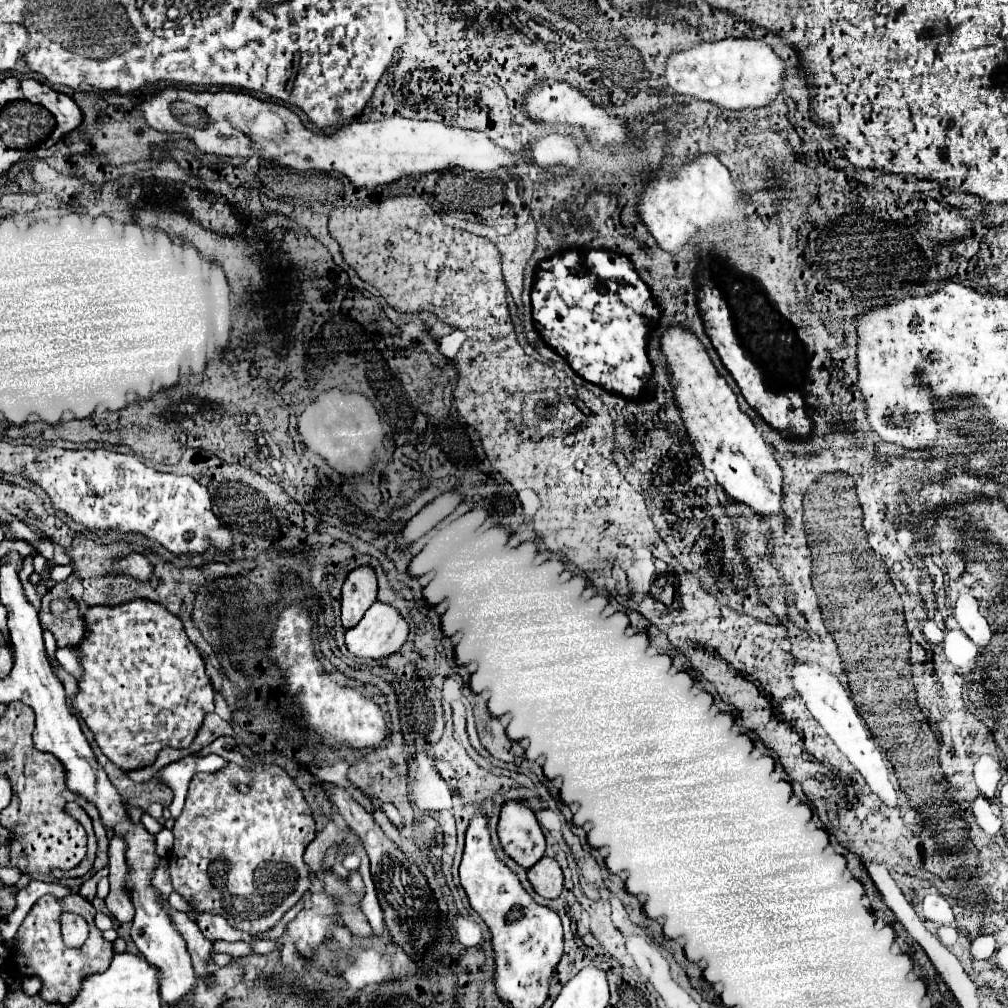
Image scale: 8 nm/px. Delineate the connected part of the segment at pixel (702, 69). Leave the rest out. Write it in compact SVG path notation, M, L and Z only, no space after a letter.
M725 38L719 42L699 42L667 60L665 70L669 86L677 94L711 102L731 112L757 110L771 104L785 84L785 62L761 40Z

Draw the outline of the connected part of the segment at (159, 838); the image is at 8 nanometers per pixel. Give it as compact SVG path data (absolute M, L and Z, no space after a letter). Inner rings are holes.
M159 832L158 835L155 836L155 843L156 843L156 853L158 856L164 858L166 857L172 849L174 843L174 836L173 833L161 833Z

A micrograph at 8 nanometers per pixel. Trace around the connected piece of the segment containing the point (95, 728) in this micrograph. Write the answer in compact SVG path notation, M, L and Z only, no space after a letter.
M131 600L131 602L125 602L125 604L119 604L119 606L93 606L89 608L85 614L83 614L85 622L87 622L87 638L79 644L81 652L85 654L81 658L81 666L83 666L83 680L79 682L79 694L75 696L75 710L81 714L81 718L87 722L87 726L91 728L99 748L103 750L103 754L113 762L117 764L123 772L129 772L129 770L135 770L135 768L143 768L143 766L149 766L155 762L157 754L169 746L169 748L189 748L191 742L195 740L201 724L203 724L203 718L207 712L213 712L213 686L211 686L211 680L209 676L205 674L205 664L203 664L203 658L199 654L199 650L191 644L191 640L187 638L185 630L183 630L183 624L177 616L173 616L169 610L165 610L161 604L157 602L149 602L149 600Z

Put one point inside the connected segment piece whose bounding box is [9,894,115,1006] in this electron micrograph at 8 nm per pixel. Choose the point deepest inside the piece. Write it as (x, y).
(38, 950)

